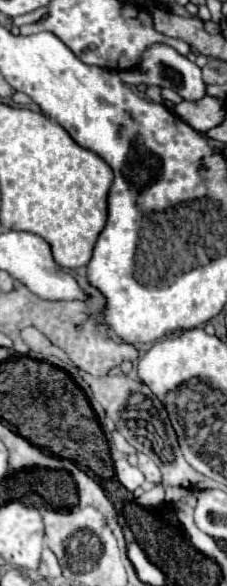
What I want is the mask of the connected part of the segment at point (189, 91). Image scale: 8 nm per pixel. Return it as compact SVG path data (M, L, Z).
M155 43L155 45L147 47L147 51L143 51L143 59L133 69L121 71L119 77L123 79L123 83L129 83L129 85L143 83L147 87L161 87L161 89L173 87L187 101L197 101L197 99L205 97L205 83L201 79L201 69L187 57L179 55L173 47L167 47L165 43Z

